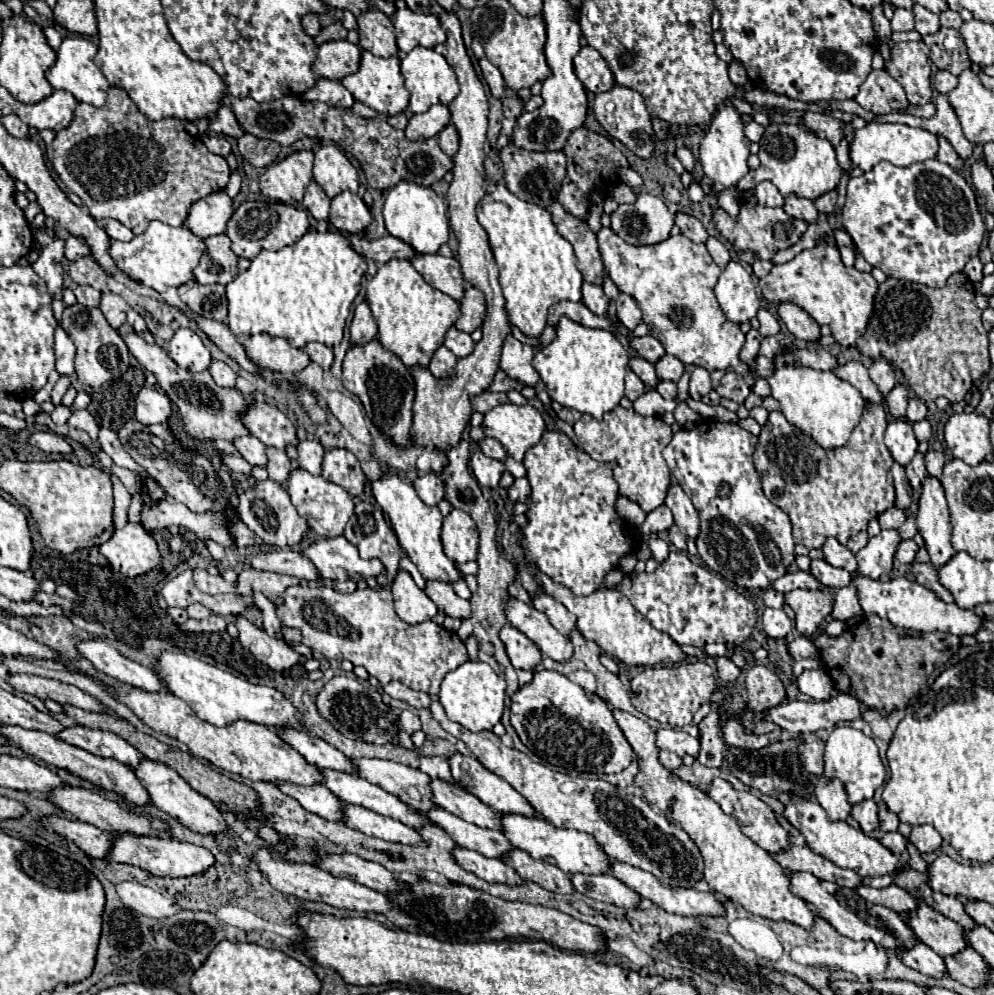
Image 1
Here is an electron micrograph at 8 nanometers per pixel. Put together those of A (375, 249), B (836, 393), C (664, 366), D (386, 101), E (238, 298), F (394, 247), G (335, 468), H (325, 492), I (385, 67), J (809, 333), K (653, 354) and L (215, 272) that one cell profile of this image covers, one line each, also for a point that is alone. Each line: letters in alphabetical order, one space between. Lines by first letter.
A F
B
C
D I
E
G
H
J
K
L

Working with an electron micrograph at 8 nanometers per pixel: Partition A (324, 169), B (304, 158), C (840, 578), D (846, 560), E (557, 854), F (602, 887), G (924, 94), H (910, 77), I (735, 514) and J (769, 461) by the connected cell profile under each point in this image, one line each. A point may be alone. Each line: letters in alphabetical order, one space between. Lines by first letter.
A
B
C
D
E
F
G H
I
J

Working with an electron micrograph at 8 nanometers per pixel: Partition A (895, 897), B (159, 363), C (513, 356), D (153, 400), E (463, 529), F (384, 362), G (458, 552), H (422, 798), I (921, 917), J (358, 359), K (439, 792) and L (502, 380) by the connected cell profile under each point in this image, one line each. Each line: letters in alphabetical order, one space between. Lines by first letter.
A
B
C
D
E G
F J
H
I
K
L

